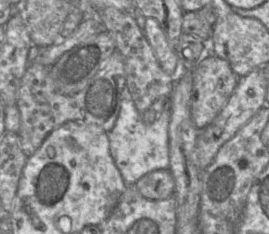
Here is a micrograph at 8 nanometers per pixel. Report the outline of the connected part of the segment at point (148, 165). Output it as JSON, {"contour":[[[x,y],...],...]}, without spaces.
{"contour":[[[127,87],[121,93],[120,111],[113,128],[107,133],[111,157],[126,184],[135,184],[145,174],[168,169],[168,125],[170,108],[167,106],[152,124],[145,124]]]}

